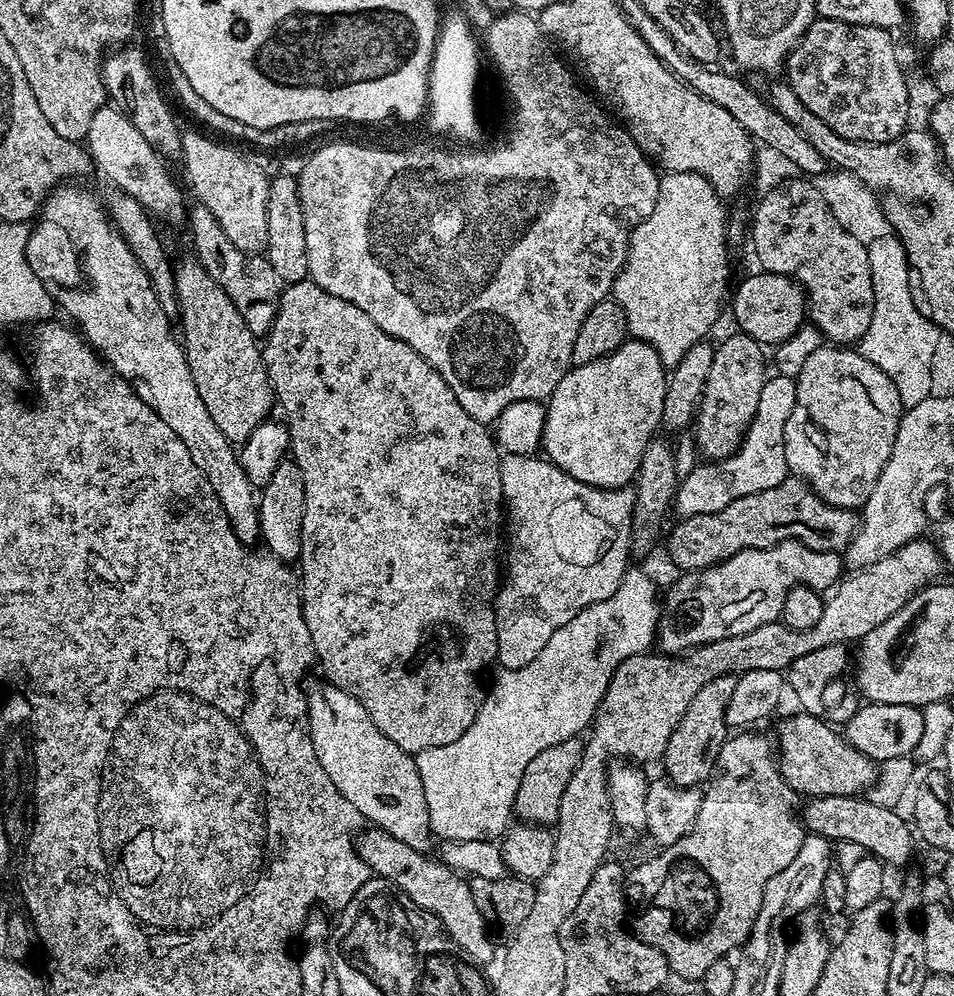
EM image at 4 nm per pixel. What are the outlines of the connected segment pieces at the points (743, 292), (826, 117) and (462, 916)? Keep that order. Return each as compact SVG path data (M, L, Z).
M757 271L757 276L748 276L736 288L732 296L732 316L743 335L754 338L762 346L775 346L788 340L802 327L806 320L806 293L793 277L778 273Z
M815 19L806 30L806 34L797 42L792 53L788 55L786 61L786 82L794 90L794 94L798 94L798 98L802 98L802 106L806 106L806 110L810 110L814 114L818 114L818 118L822 118L822 122L826 122L826 126L830 126L830 130L834 130L837 134L842 134L842 138L850 138L858 142L890 142L894 138L898 138L909 127L908 121L908 84L904 81L904 72L900 69L900 60L896 57L896 48L892 45L893 33L886 28L878 26L862 26L861 24L847 24L846 22L838 22L837 20Z
M375 826L365 827L359 833L356 852L362 858L362 862L366 862L369 873L398 885L402 894L406 894L410 902L414 902L414 906L430 913L443 926L448 939L460 947L461 953L469 961L484 966L491 958L492 940L484 933L484 919L482 914L478 914L478 906L474 906L468 880L461 873L446 867L438 858L405 846L400 839L394 838L394 834Z

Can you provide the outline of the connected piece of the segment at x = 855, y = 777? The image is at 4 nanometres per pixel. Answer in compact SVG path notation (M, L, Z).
M803 710L797 713L797 716L786 717L774 735L780 773L797 794L804 798L859 796L872 787L877 776L877 761L854 750L827 719L811 716Z

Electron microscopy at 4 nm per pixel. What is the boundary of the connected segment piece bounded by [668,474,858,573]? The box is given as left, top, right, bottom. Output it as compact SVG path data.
M791 474L770 490L734 498L730 506L714 514L694 514L677 521L668 536L668 556L681 573L698 572L742 550L769 548L787 540L802 542L810 550L843 553L858 527L853 509L830 506L807 482Z

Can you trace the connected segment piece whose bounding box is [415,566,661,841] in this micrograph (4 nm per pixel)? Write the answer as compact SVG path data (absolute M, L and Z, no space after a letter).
M636 566L629 567L612 597L590 605L582 614L574 614L562 630L554 630L550 642L542 646L542 654L530 666L497 671L496 685L487 689L484 704L470 730L458 742L415 753L422 790L426 790L426 806L430 810L430 829L441 841L503 837L514 816L515 795L526 766L546 747L579 737L580 731L591 725L592 715L602 702L602 694L606 694L606 686L610 686L614 670L626 658L647 653L651 649L648 647L653 647L660 609L658 592L656 596L656 588L648 581L647 574Z

